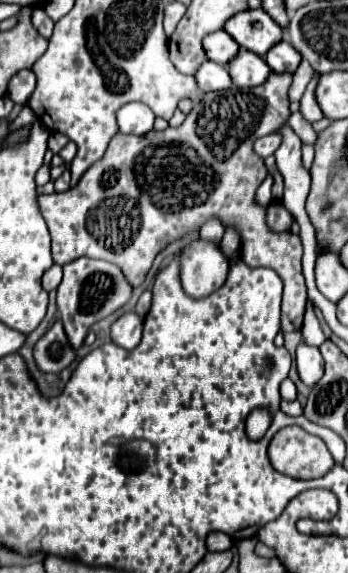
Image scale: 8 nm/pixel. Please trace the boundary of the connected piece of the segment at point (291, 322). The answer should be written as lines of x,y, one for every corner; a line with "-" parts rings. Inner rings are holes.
269,73
269,79
257,87
229,87
217,93
203,93
201,105
193,105
189,115
179,127
167,127
165,131
147,133
145,137
137,135
121,135
117,133
95,165
85,171
85,177
79,185
65,193
39,195
39,207
47,221
53,239
53,261
65,265
67,261
75,261
77,257
105,259
119,265
125,273
125,279
137,287
143,283
147,271
155,255
165,249
167,243
179,239
183,233
199,229
207,219
221,217
225,225
233,223
241,231
241,259
249,267
269,267
277,271
285,283
283,291
283,315
281,315
281,331
301,329
303,315
307,307
307,287
301,271
301,255
303,245
301,237
291,229
291,215
281,207
281,203
271,203
267,209
255,203
255,191
267,177
267,167
261,157
253,153
253,141
257,137
269,135
283,127
291,115
289,111
289,87
293,73
-
125,227
133,227
133,235
123,243

